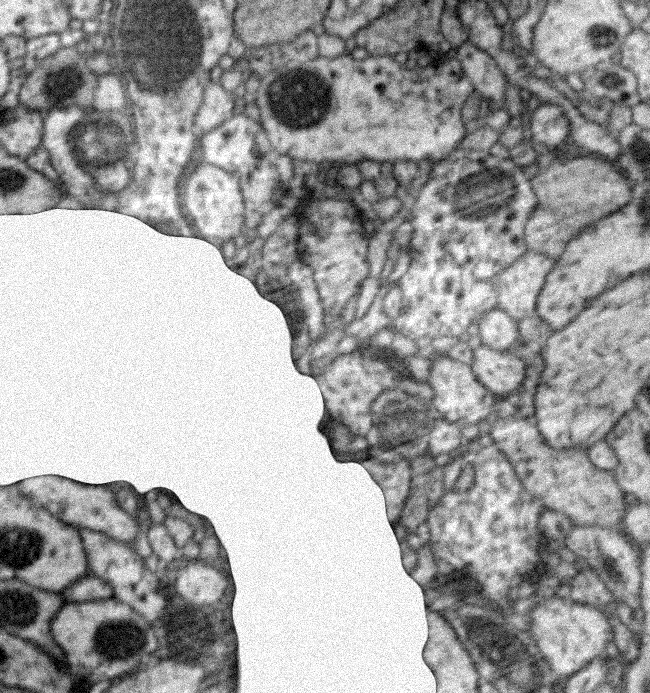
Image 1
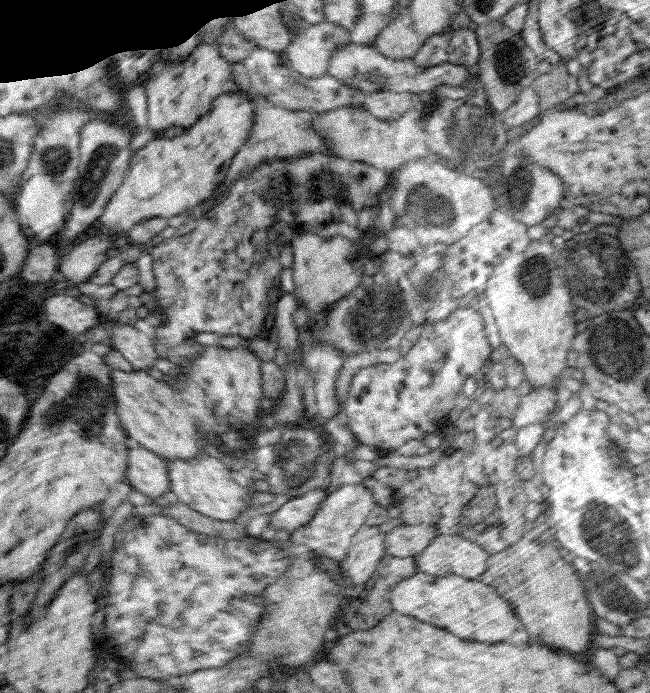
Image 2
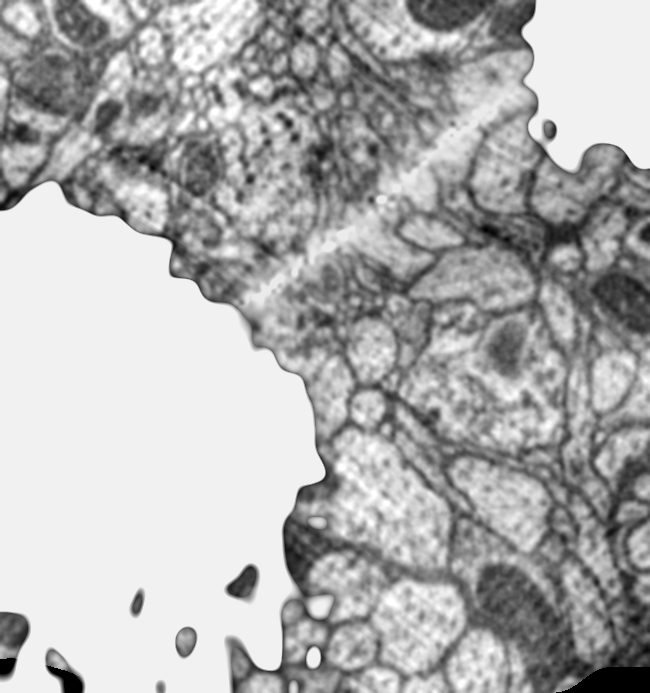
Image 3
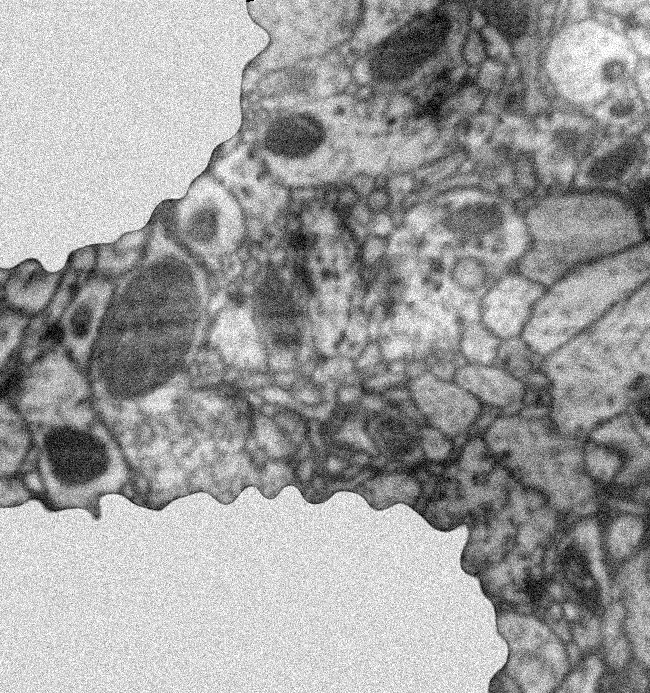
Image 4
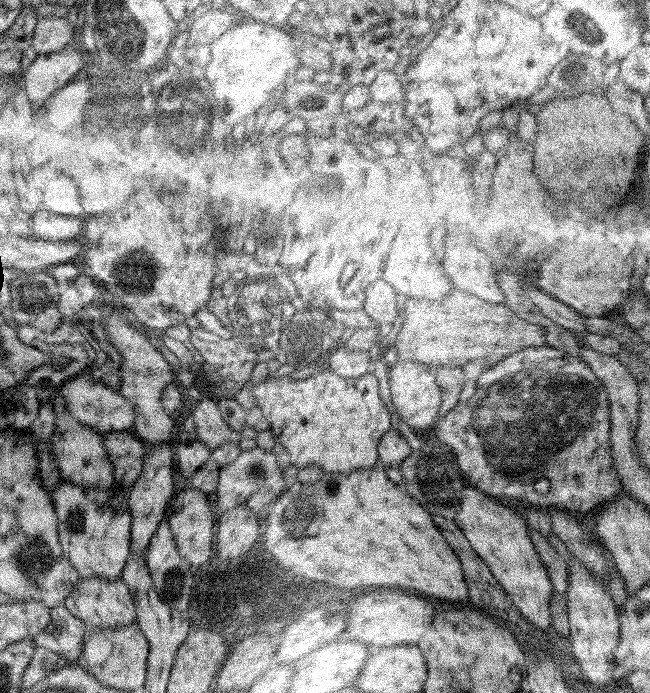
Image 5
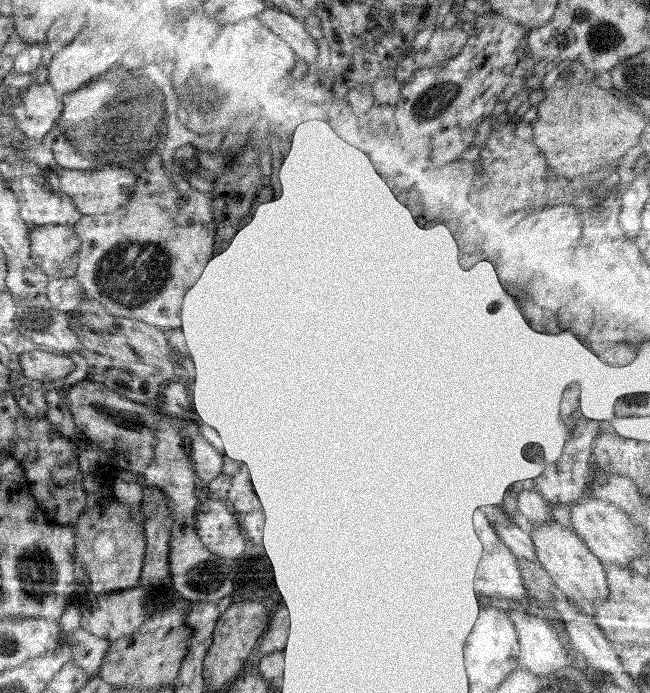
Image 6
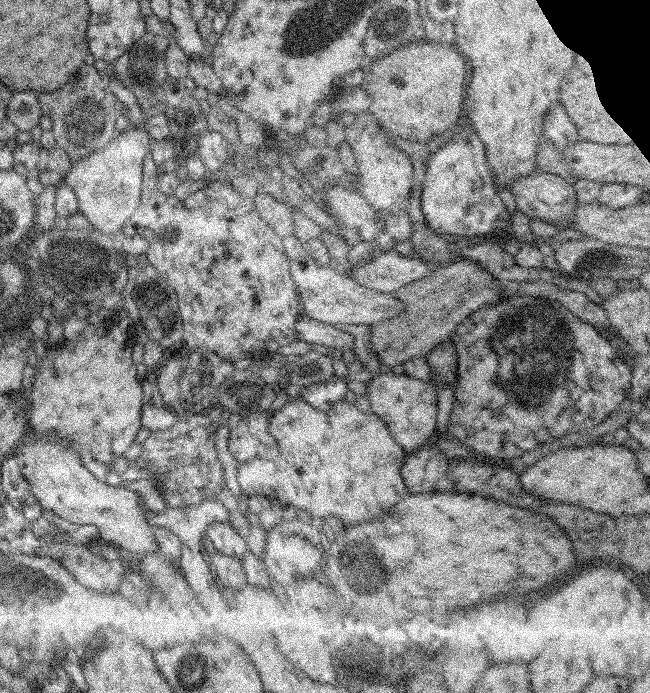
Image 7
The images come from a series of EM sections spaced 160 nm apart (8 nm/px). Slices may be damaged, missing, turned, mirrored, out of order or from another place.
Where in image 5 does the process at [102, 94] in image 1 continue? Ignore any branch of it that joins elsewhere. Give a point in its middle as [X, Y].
[51, 35]

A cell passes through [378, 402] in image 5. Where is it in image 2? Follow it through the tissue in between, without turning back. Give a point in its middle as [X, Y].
[156, 416]

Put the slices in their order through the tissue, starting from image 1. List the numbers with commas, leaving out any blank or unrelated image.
1, 4, 2, 3, 7, 5, 6

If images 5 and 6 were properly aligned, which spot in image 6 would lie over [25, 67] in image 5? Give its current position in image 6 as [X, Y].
[48, 71]

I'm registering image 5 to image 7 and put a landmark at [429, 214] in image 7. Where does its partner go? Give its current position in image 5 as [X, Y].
[558, 273]

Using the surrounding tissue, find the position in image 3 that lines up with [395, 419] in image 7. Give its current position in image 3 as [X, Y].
[363, 347]

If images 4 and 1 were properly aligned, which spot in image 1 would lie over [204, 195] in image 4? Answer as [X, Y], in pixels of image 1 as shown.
[188, 165]

